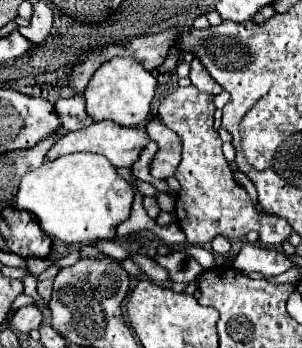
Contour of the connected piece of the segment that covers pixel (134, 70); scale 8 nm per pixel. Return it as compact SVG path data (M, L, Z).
M113 58L93 74L93 78L89 80L83 92L87 102L87 114L91 114L95 122L111 120L127 128L141 126L149 118L149 108L155 96L155 88L157 88L155 76L149 70L145 70L137 60Z

